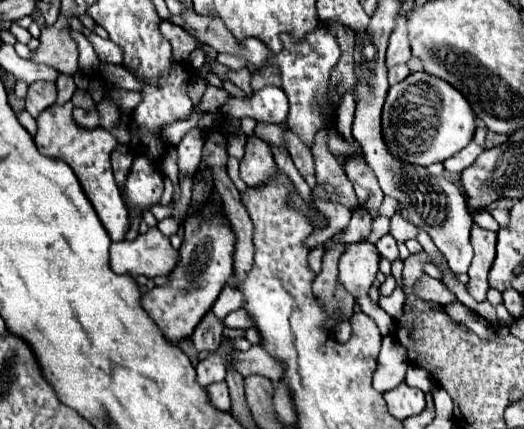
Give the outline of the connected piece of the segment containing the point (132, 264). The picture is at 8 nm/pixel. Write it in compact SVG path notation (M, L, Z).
M151 227L145 235L139 235L133 241L115 241L111 247L111 269L119 275L129 275L129 277L139 277L145 275L149 279L157 275L169 275L173 267L177 265L179 253L171 247L169 239L155 227Z

